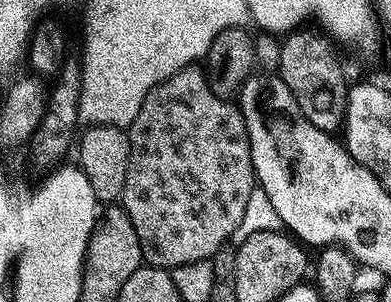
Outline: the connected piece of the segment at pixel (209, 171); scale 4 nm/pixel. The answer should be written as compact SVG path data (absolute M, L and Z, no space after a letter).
M188 67L177 71L169 79L162 81L160 85L155 85L145 95L145 103L141 103L141 111L137 119L129 127L129 136L131 139L131 150L129 151L129 171L125 175L125 187L121 204L124 211L129 215L133 227L137 231L137 239L143 248L143 259L146 264L155 265L159 269L168 271L181 267L181 263L197 263L205 261L215 256L217 250L222 245L230 242L233 231L241 222L241 217L248 206L249 195L257 186L255 179L255 168L251 162L251 140L245 127L243 113L239 110L238 104L234 100L226 97L218 97L209 87L207 74L202 68Z

